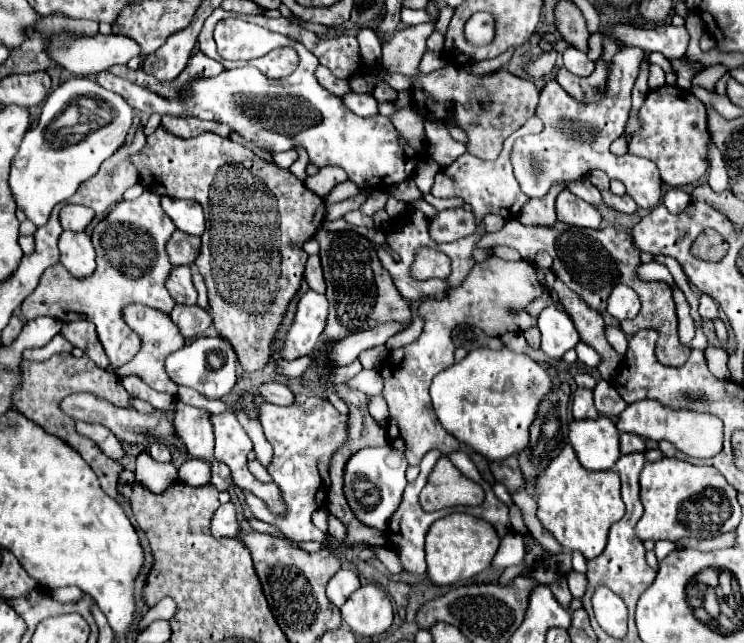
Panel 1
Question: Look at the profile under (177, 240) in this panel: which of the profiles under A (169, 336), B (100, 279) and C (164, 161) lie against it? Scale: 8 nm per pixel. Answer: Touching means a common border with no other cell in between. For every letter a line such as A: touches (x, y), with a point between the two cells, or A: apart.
A: apart
B: touches (167, 249)
C: touches (198, 251)

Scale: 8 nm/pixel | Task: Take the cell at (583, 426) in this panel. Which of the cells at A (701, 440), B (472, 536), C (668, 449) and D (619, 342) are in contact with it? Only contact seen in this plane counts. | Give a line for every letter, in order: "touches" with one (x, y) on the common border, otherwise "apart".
A: touches (615, 425)
B: apart
C: apart
D: apart

